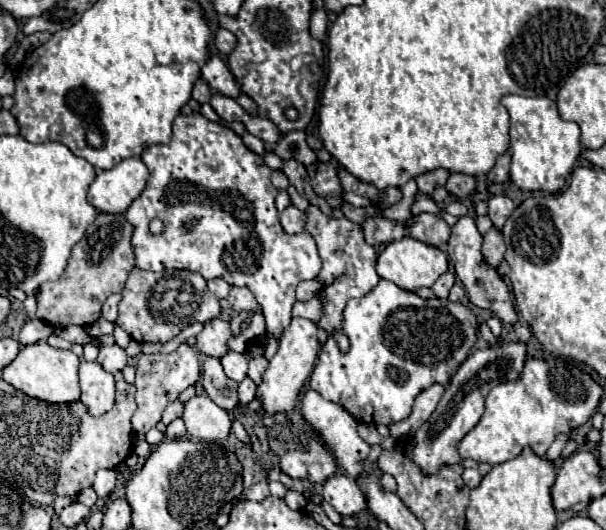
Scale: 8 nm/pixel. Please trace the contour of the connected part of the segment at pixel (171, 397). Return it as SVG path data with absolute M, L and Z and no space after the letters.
M181 343L169 355L137 355L137 377L135 377L137 411L135 411L133 419L131 419L135 443L145 439L145 433L161 421L163 409L169 403L173 403L179 397L181 391L195 385L199 381L199 377L201 377L199 353L193 347L189 347L187 343Z

